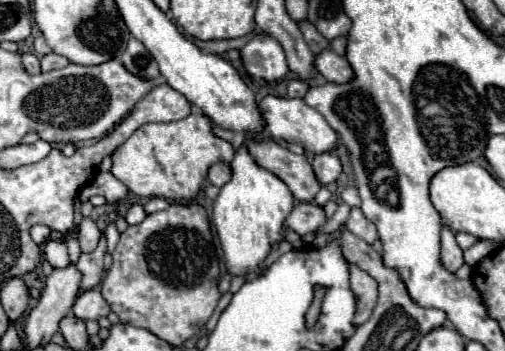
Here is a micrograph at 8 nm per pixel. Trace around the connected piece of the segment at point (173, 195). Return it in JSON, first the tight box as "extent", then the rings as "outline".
{"extent":[112,113,232,203],"outline":[[[190,113],[186,119],[174,123],[148,123],[140,127],[112,153],[112,175],[140,197],[164,197],[174,203],[192,203],[202,189],[210,165],[220,161],[230,163],[232,159],[232,145],[212,137],[212,121],[202,113]]]}

